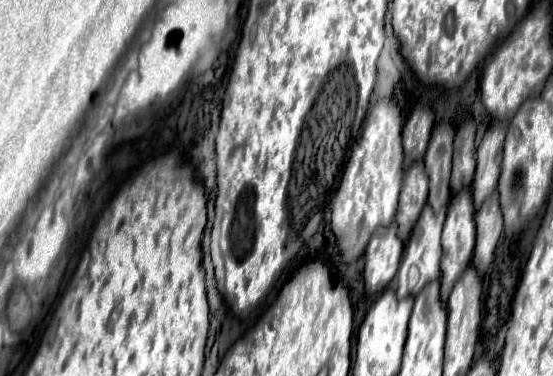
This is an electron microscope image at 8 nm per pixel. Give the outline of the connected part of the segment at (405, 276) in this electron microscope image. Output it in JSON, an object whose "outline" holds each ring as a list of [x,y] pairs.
{"outline":[[[426,207],[422,211],[422,215],[418,217],[408,241],[406,241],[406,249],[400,261],[400,269],[396,273],[398,279],[398,289],[396,289],[396,297],[404,299],[406,295],[416,295],[428,281],[434,281],[440,277],[440,231],[442,231],[442,223],[444,223],[444,209],[440,213],[434,213],[430,207]]]}

